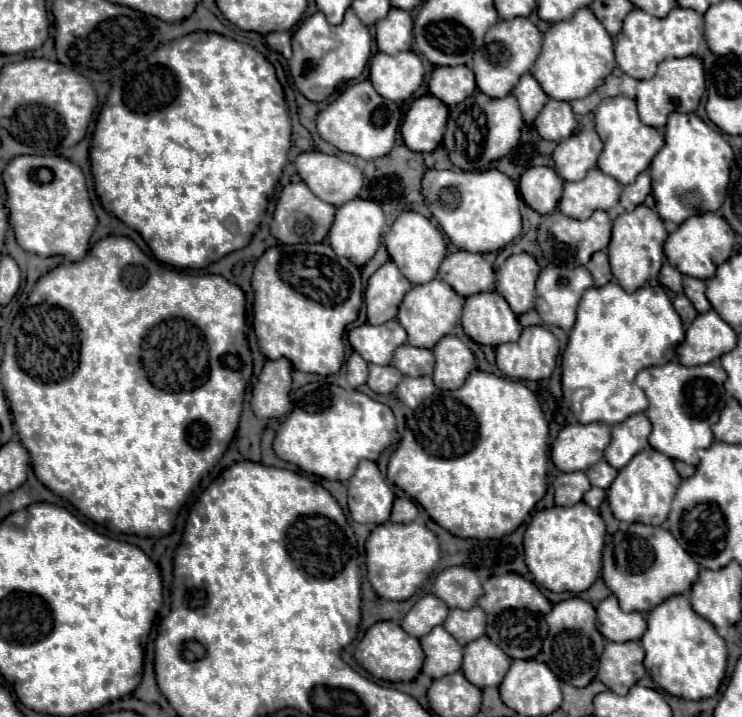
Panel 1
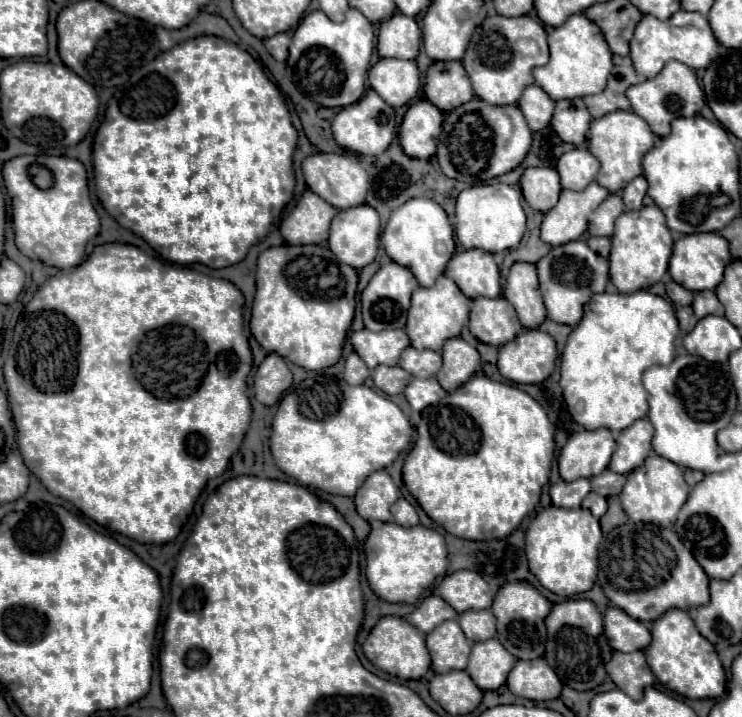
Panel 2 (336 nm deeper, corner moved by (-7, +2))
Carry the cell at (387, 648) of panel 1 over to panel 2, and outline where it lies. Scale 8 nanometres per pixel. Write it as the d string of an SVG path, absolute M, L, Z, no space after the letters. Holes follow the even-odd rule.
M380 618L378 624L372 628L370 636L366 638L366 642L362 644L362 650L376 668L402 680L418 680L430 670L430 654L424 642L424 634L418 628L412 628L412 624L408 624L408 620L404 618Z

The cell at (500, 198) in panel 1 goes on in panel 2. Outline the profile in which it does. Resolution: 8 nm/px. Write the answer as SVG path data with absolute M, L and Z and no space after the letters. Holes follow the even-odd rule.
M478 184L472 188L466 188L458 194L456 200L456 236L464 248L480 248L484 252L504 252L510 248L516 248L526 232L526 214L520 204L520 192L516 186L508 184Z

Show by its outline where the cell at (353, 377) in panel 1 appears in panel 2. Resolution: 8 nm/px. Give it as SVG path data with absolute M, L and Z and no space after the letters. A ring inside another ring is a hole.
M352 352L344 364L344 380L352 386L358 386L358 384L364 384L366 378L368 378L366 364L360 360L360 356L356 352Z

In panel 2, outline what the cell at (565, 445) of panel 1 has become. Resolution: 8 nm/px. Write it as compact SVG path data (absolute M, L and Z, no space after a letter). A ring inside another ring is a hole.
M582 430L568 438L558 456L560 476L566 482L576 478L592 478L608 468L614 452L614 436L610 430Z

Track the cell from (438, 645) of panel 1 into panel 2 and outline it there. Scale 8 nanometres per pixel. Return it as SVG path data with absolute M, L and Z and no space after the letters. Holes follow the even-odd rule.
M456 620L438 624L428 636L426 646L432 656L432 670L436 674L450 670L464 670L468 664L470 642Z

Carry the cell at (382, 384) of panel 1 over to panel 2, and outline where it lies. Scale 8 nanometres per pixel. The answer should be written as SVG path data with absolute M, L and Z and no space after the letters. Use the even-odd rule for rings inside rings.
M378 366L374 372L372 372L372 380L376 384L376 388L380 388L382 392L386 394L400 394L408 382L412 380L412 376L402 370L400 366Z

